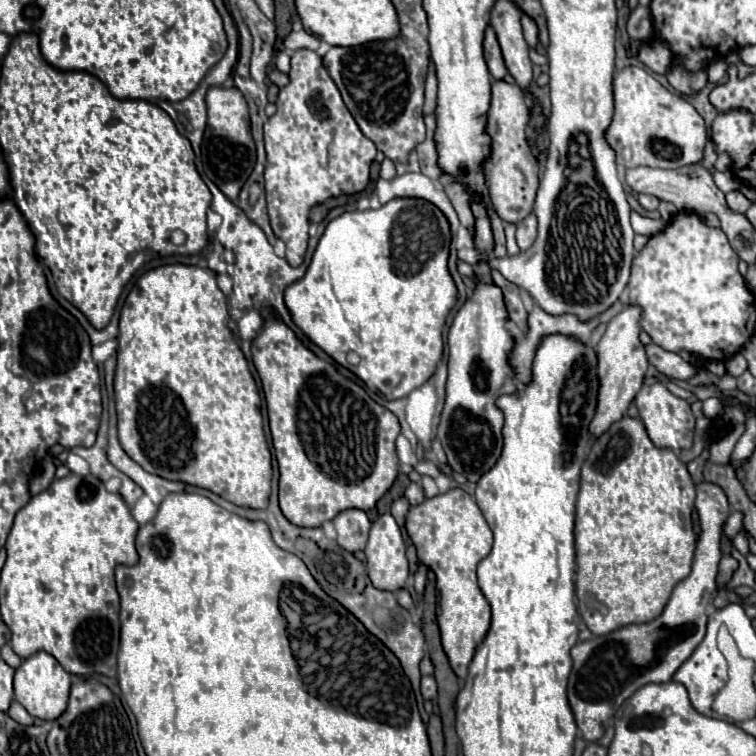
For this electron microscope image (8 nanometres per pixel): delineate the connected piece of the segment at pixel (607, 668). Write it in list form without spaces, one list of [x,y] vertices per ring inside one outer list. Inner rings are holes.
[[[709,482],[697,484],[697,500],[695,508],[701,518],[701,536],[697,540],[695,560],[691,574],[679,582],[671,594],[671,600],[667,602],[665,610],[659,618],[645,622],[645,624],[629,624],[619,630],[613,630],[603,636],[593,636],[585,642],[577,642],[571,650],[573,658],[573,670],[569,676],[567,696],[569,706],[573,710],[577,728],[581,736],[589,742],[595,742],[605,732],[605,722],[619,710],[619,706],[641,686],[651,682],[669,682],[675,670],[693,654],[693,650],[701,644],[701,638],[707,630],[707,604],[711,594],[717,590],[715,578],[717,578],[717,564],[721,558],[721,530],[725,524],[725,518],[729,516],[729,502],[725,492]],[[623,650],[627,654],[627,660],[643,668],[631,684],[621,686],[621,662],[623,662]]]

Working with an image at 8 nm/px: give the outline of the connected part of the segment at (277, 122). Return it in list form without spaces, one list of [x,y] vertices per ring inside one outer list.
[[[295,50],[289,74],[291,82],[281,88],[275,102],[277,112],[265,122],[265,190],[271,228],[287,246],[287,262],[299,266],[309,240],[309,210],[327,198],[361,192],[369,184],[369,166],[377,150],[349,114],[317,52]]]

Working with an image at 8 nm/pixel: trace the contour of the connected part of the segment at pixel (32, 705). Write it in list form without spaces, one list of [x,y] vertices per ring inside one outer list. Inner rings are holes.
[[[35,652],[29,658],[23,660],[23,664],[15,670],[13,678],[13,688],[15,688],[15,700],[25,706],[25,710],[33,718],[41,720],[55,720],[59,718],[69,700],[69,688],[71,688],[71,674],[63,670],[63,666],[47,652]]]

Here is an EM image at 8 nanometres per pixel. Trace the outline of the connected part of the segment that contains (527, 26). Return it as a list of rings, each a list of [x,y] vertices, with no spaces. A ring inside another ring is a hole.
[[[521,16],[521,26],[523,26],[523,34],[525,34],[525,40],[527,44],[533,48],[537,44],[537,24],[529,18],[529,16]]]

